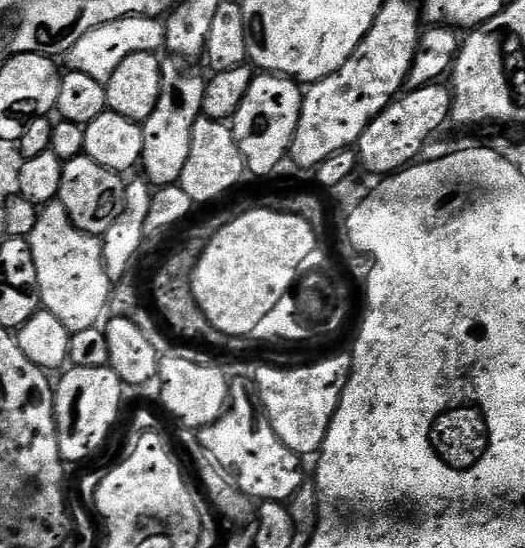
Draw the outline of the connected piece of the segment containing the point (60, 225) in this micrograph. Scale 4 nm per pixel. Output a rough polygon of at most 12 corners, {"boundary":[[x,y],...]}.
{"boundary":[[50,201],[27,236],[42,306],[70,334],[106,316],[100,240]]}

